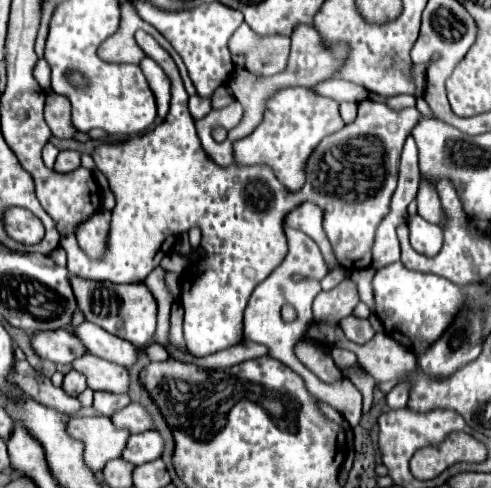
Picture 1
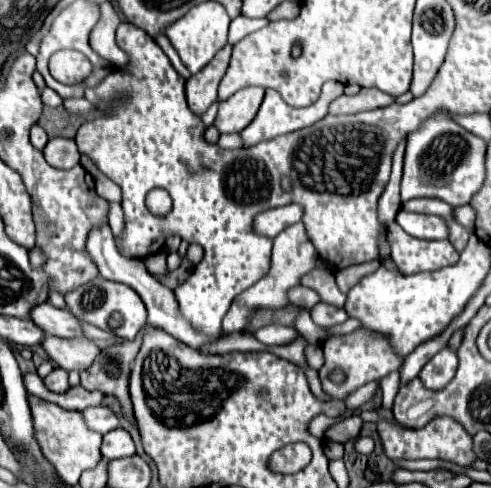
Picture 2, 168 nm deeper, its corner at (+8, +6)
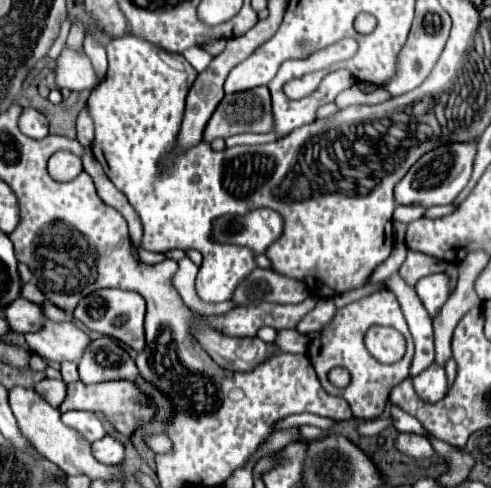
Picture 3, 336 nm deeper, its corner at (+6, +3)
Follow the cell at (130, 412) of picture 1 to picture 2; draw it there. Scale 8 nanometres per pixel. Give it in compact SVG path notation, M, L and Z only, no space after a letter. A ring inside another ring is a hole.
M96 406L96 408L84 410L84 420L88 422L88 426L92 430L96 430L100 434L106 434L110 430L116 430L120 426L118 416L108 406Z

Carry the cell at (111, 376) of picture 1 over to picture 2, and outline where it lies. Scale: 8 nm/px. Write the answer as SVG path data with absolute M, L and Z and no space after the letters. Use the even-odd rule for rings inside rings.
M46 336L44 338L44 346L42 346L48 356L66 372L84 372L88 370L96 356L100 354L100 348L88 340L88 342L72 342L72 340L60 340L56 336Z

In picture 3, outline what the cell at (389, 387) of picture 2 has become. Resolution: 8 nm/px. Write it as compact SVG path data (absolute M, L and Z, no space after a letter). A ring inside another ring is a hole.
M392 405L392 419L394 419L394 427L400 431L400 433L414 433L414 435L422 435L422 437L428 437L428 431L420 425L420 421L408 413L404 413L402 409L394 407Z

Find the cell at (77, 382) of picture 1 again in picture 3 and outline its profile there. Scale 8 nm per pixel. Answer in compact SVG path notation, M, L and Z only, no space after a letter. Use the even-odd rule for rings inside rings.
M42 379L40 383L34 385L34 391L52 407L60 407L60 403L64 401L64 395L66 395L66 383L56 381L56 379Z

